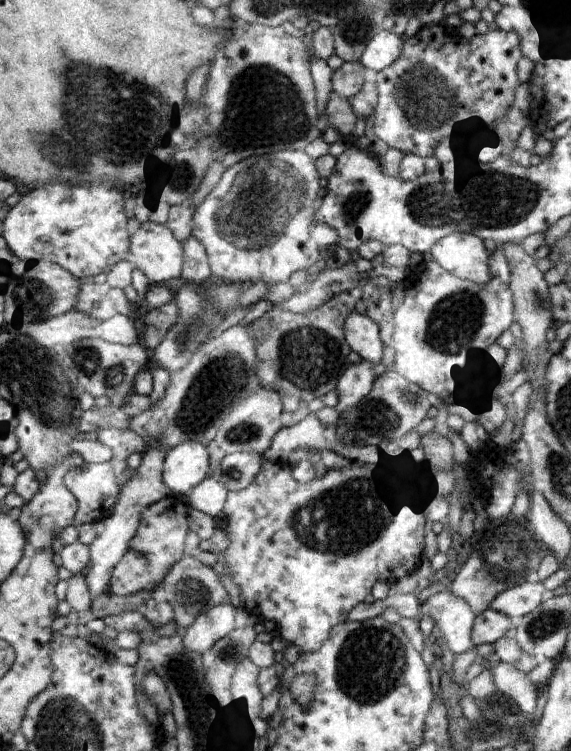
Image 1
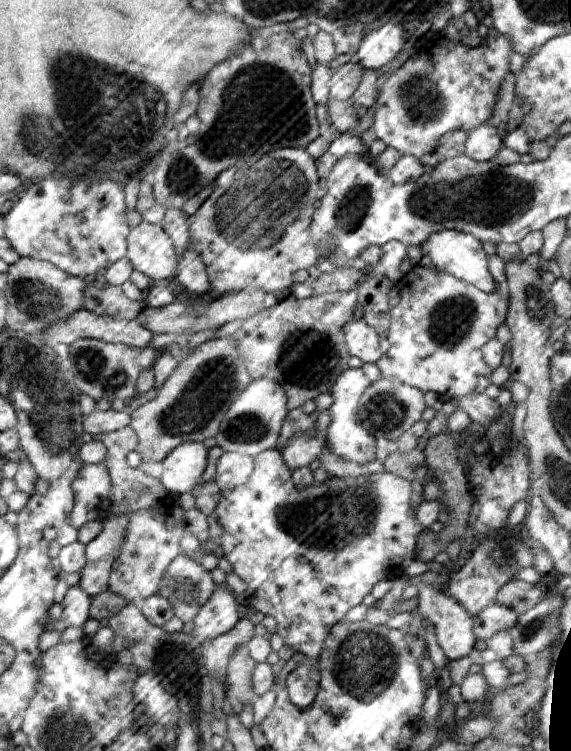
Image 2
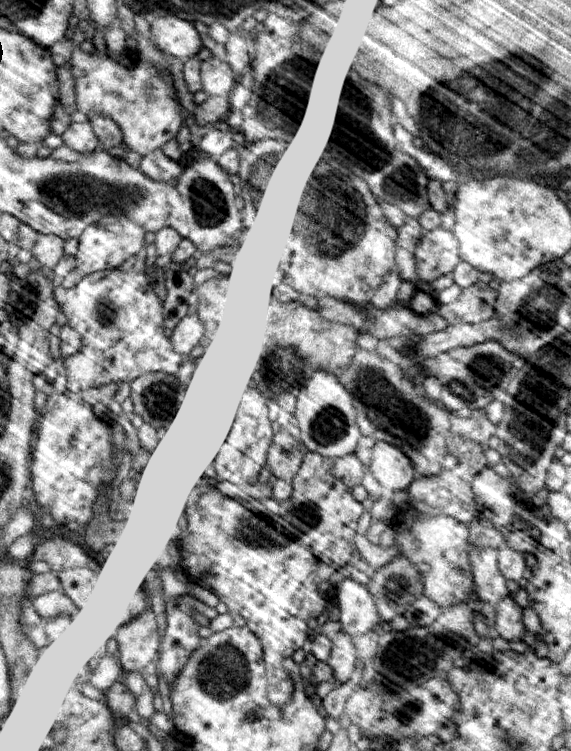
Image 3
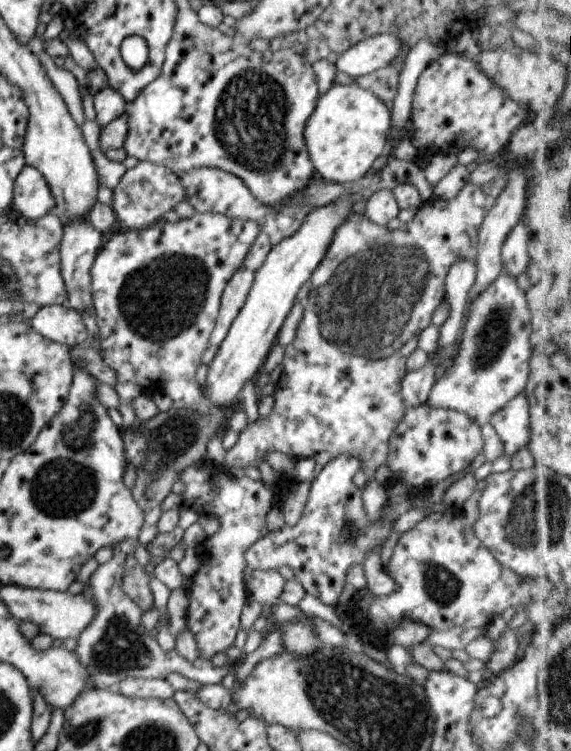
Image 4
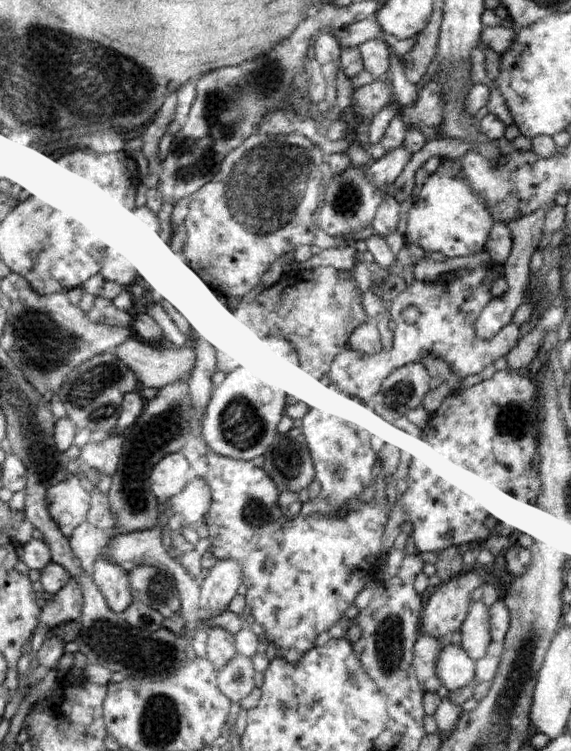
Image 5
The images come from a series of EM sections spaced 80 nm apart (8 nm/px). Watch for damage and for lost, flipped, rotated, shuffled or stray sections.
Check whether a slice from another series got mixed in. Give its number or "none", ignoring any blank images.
4

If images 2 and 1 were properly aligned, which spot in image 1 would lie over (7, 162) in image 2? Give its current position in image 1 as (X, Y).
(7, 162)

